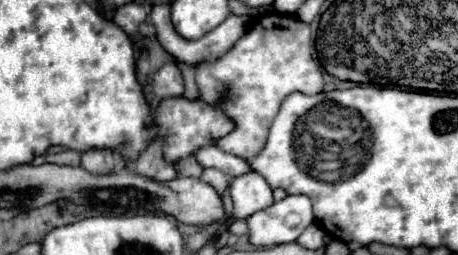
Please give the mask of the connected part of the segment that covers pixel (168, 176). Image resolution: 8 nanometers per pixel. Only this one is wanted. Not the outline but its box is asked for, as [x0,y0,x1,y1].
[135,142,179,182]

